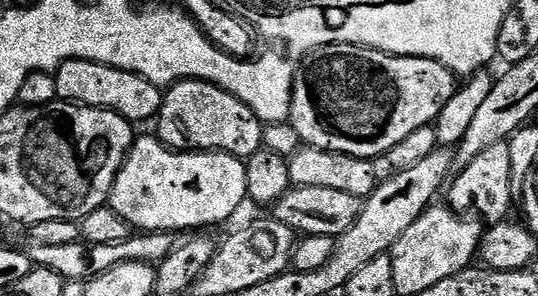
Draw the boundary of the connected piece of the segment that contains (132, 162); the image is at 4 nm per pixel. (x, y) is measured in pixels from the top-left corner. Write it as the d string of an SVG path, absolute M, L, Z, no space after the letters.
M149 134L135 141L131 152L128 153L124 164L120 168L120 173L116 175L116 181L112 187L112 195L110 197L110 206L114 210L118 210L122 214L122 218L126 218L126 222L131 224L133 229L145 232L170 232L173 234L181 234L187 228L196 228L192 230L208 230L211 224L220 224L223 220L228 220L240 208L240 203L245 203L248 191L246 190L246 164L237 156L231 156L225 152L174 152L171 148L167 148L160 143L155 135Z

